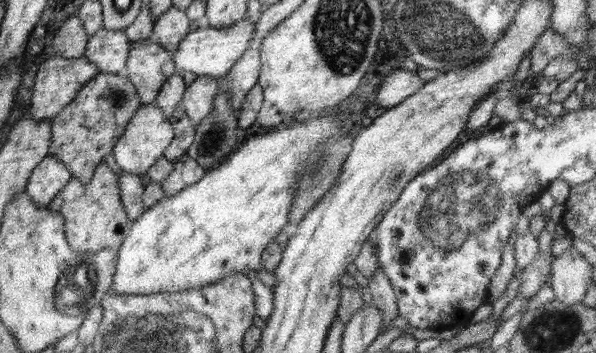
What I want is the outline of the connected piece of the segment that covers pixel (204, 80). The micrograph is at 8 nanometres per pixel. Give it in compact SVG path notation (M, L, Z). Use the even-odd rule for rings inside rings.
M200 75L188 87L181 87L181 107L193 124L200 123L213 112L214 97L218 90L218 80L208 75Z

